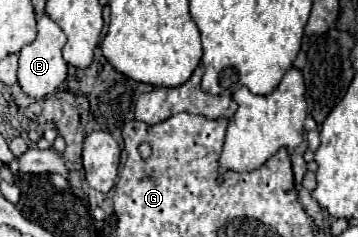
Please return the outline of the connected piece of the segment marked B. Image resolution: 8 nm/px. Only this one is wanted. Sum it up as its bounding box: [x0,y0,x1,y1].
[17,16,67,100]

